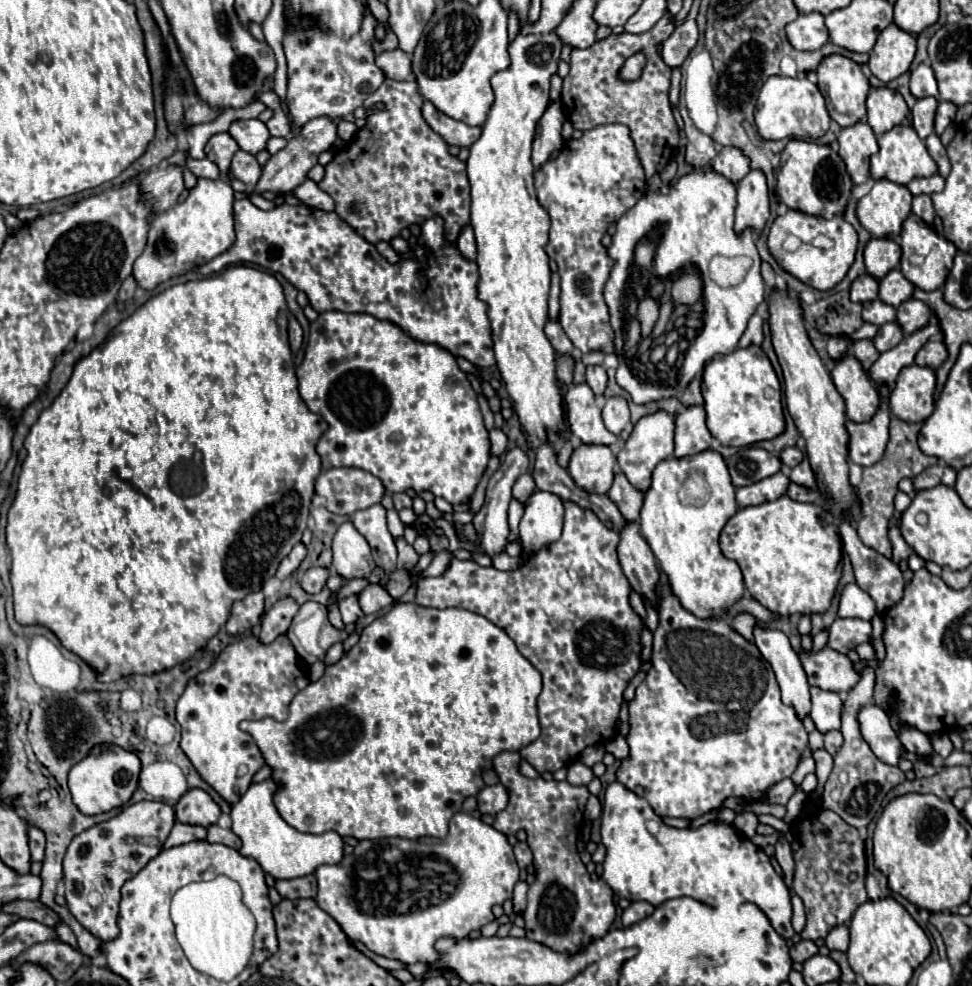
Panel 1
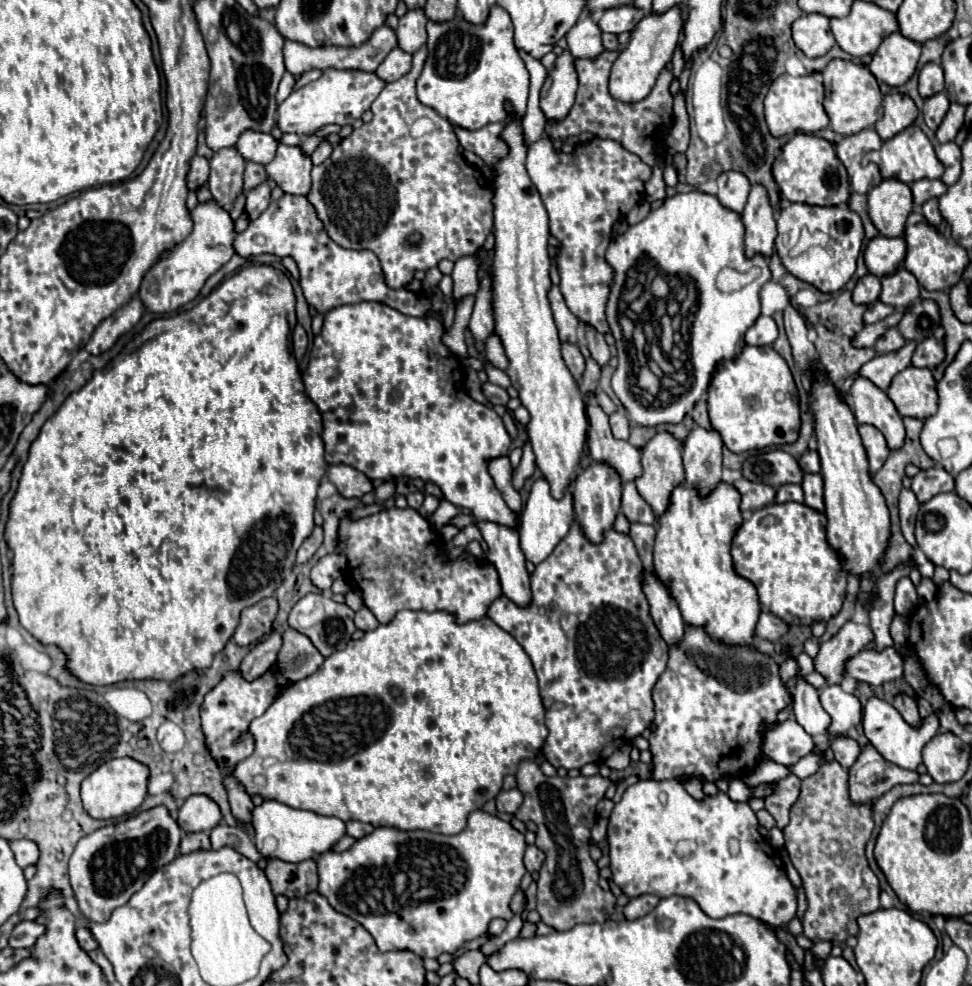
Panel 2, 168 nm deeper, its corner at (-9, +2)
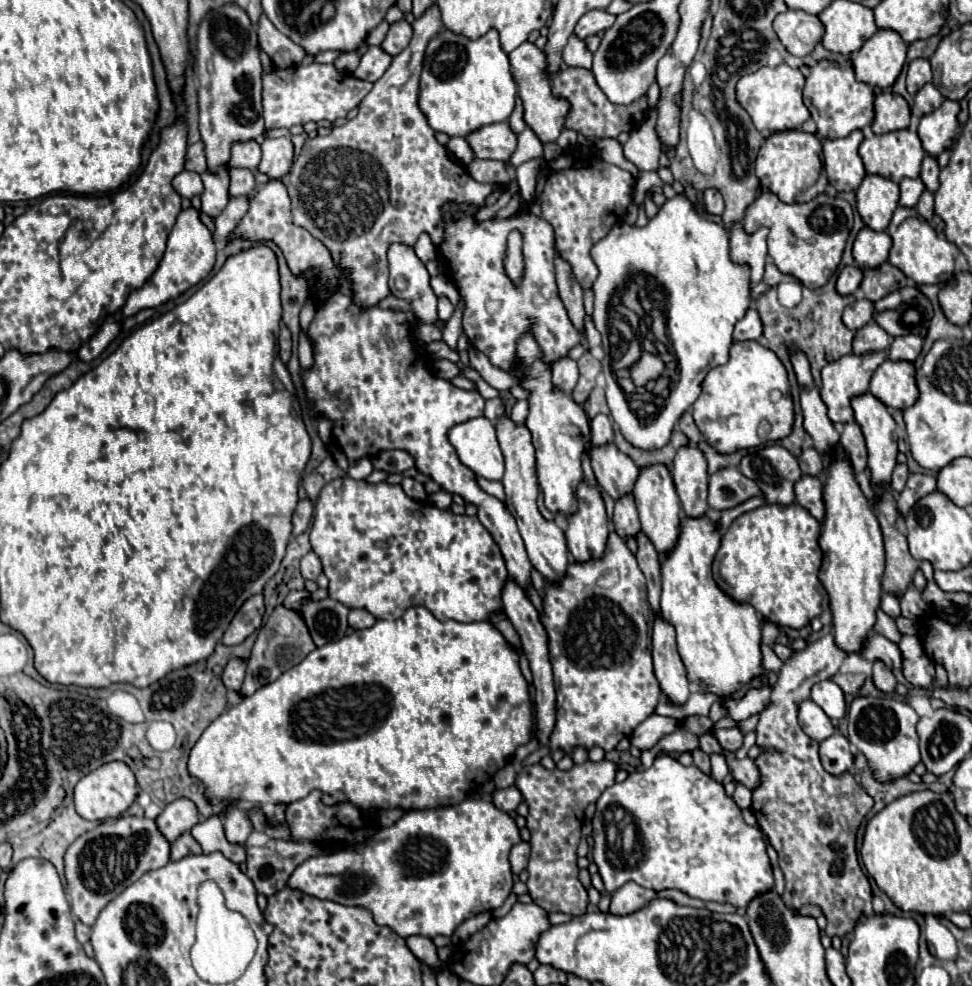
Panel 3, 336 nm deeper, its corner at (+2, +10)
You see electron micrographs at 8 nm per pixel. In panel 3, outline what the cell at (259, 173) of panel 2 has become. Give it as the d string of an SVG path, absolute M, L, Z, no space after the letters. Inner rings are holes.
M229 168L229 178L231 178L229 186L231 198L251 194L251 190L255 188L255 174L249 168Z

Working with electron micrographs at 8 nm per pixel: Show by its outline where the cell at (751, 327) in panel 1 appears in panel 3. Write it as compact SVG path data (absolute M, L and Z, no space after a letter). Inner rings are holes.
M749 308L747 314L735 324L733 340L759 340L761 334L763 334L763 324L759 312L755 308Z

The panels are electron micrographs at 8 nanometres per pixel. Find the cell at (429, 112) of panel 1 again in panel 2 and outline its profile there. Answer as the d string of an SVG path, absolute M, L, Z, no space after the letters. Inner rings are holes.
M486 124L480 130L464 130L456 128L456 136L464 150L474 152L486 164L494 164L508 154L508 144L502 140L504 124Z

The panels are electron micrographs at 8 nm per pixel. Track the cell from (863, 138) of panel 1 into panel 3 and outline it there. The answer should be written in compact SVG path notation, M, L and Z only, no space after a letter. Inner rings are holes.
M861 130L851 132L847 138L823 140L823 164L827 164L827 178L839 192L855 190L865 178L865 166L861 164L857 150L861 140Z

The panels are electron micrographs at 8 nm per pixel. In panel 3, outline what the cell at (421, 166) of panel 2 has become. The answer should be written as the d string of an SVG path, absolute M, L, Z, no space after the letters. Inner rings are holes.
M431 4L425 14L413 22L413 38L409 46L393 58L381 80L377 80L371 92L361 100L359 114L343 126L333 128L329 136L315 136L313 140L307 140L293 164L295 170L291 170L289 174L287 190L291 196L293 222L301 228L307 228L315 238L319 238L331 250L341 268L349 270L349 280L355 290L353 300L363 308L375 306L385 296L389 296L389 244L397 242L409 244L413 248L417 238L425 232L431 236L431 242L435 246L441 246L445 242L443 206L447 202L457 202L471 208L483 208L485 198L493 192L491 184L475 182L469 176L467 168L447 154L445 146L437 142L435 130L429 128L425 116L417 106L419 74L425 46L441 26L441 12L437 4Z

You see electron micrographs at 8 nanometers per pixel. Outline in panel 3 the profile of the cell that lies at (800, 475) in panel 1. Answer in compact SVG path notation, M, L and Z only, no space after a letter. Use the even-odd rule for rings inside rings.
M801 476L799 482L795 484L795 502L801 504L803 508L809 510L813 518L819 522L825 516L825 506L823 506L823 482L817 476Z

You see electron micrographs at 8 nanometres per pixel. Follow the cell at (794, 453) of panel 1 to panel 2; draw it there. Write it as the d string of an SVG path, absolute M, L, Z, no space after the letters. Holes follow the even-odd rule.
M806 452L806 454L802 454L802 458L798 460L798 464L800 464L800 468L804 470L804 472L810 472L810 474L818 474L820 472L820 458L818 458L818 452Z

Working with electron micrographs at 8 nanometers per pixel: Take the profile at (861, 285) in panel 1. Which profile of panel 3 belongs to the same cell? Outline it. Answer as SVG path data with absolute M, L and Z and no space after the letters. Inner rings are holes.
M845 266L837 278L837 292L849 296L861 286L861 280L863 280L863 272L859 266Z

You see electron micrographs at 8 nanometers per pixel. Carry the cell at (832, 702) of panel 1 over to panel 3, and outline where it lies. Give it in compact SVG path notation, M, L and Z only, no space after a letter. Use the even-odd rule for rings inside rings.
M833 680L817 682L811 688L811 700L815 704L819 704L831 720L841 720L847 714L845 694L843 694L843 690Z

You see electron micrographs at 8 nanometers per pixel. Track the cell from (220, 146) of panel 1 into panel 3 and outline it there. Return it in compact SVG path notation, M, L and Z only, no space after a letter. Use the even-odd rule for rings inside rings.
M227 166L217 168L215 172L203 172L201 174L205 190L201 194L201 210L209 216L217 216L229 202L229 170Z

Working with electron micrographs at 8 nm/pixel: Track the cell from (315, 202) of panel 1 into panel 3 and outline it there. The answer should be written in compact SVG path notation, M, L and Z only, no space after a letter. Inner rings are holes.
M265 138L263 158L257 166L261 174L267 174L273 180L281 180L291 172L293 166L293 142L291 138Z

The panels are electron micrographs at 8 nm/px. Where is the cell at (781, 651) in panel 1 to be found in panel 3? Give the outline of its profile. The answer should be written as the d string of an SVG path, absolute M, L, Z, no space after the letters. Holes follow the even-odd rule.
M803 700L797 708L797 714L799 714L799 724L801 728L815 740L825 740L829 738L835 728L831 724L831 720L825 716L825 712L813 702L813 700Z

